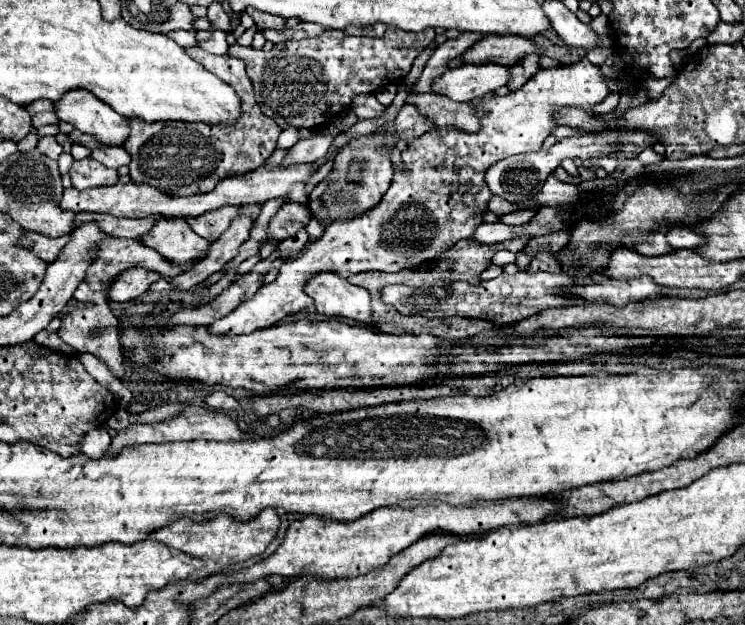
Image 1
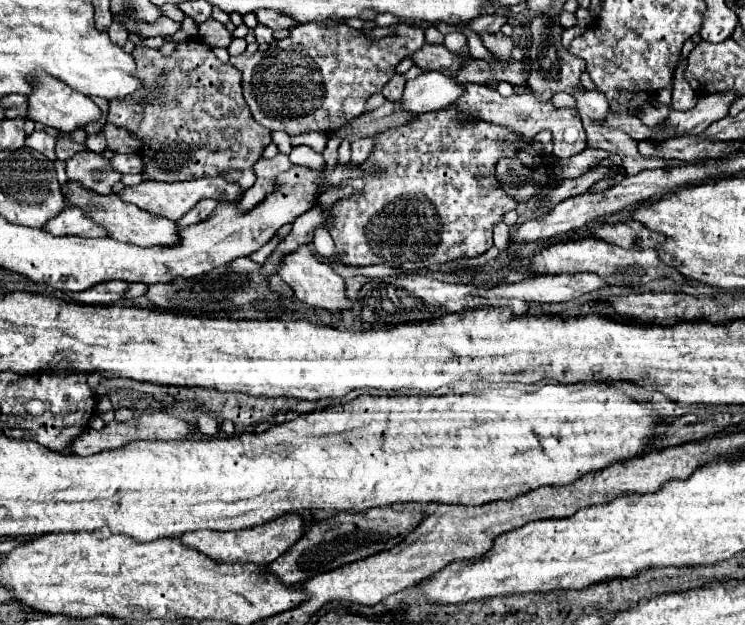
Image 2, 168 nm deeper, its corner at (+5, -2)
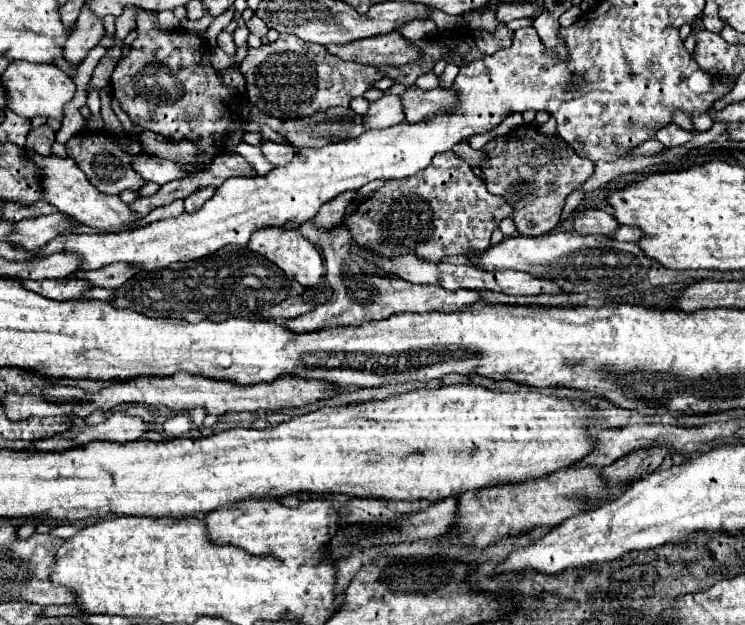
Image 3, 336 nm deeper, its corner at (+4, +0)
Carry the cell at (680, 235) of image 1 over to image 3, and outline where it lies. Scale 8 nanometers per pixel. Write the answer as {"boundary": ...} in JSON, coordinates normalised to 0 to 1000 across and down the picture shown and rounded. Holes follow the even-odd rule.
{"boundary":[[[830,363],[819,379],[830,386],[856,386],[859,382],[859,366],[856,363]]]}

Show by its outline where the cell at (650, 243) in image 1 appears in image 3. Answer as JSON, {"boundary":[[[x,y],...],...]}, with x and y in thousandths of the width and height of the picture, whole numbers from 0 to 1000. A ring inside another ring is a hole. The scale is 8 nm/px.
{"boundary":[[[805,334],[779,338],[770,347],[768,360],[770,360],[770,370],[773,373],[784,373],[784,376],[803,373],[803,376],[813,376],[813,379],[832,363],[830,354],[816,338],[805,338]]]}

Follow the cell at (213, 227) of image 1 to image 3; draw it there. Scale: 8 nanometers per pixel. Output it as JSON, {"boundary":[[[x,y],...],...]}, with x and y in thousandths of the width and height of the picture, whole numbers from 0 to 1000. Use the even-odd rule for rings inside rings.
{"boundary":[[[271,299],[271,302],[260,306],[258,312],[252,312],[252,315],[247,318],[250,341],[260,341],[263,334],[268,334],[285,312],[287,312],[287,299]]]}

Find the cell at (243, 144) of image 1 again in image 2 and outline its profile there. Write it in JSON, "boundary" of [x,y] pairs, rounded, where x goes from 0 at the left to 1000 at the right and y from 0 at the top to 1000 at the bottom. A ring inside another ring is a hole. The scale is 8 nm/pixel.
{"boundary":[[[256,62],[240,69],[227,91],[219,91],[213,82],[197,75],[181,75],[179,91],[184,98],[184,120],[195,130],[195,142],[189,146],[192,162],[149,162],[144,197],[165,203],[176,210],[176,216],[187,216],[187,222],[192,222],[192,238],[184,242],[195,267],[189,277],[192,290],[205,286],[235,293],[294,280],[299,274],[337,270],[345,254],[353,251],[356,235],[364,229],[364,213],[353,200],[342,197],[342,190],[337,187],[337,178],[323,149],[323,117],[313,104],[297,101],[286,88],[283,75],[278,75],[267,62]]]}

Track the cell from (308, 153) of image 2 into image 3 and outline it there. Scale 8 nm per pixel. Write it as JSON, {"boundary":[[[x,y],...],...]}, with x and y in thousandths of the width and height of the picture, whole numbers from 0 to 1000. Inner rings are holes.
{"boundary":[[[352,222],[349,242],[354,242],[354,251],[360,251],[360,258],[362,258],[368,267],[384,264],[384,261],[391,258],[395,250],[395,243],[389,242],[387,232],[360,226],[360,222]]]}

